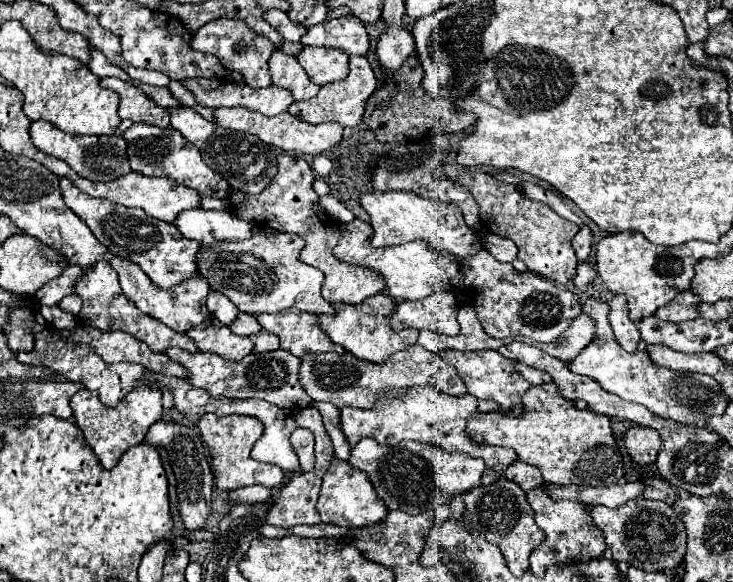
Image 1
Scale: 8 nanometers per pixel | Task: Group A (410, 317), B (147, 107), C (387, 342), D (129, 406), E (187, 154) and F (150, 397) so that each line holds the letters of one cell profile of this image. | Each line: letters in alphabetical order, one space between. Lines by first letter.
A
B
C
D F
E

